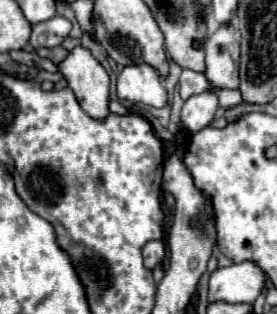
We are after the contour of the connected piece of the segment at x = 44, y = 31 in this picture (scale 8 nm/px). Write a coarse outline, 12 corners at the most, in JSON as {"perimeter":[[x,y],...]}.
{"perimeter":[[65,17],[33,25],[31,47],[57,47],[71,31]]}

